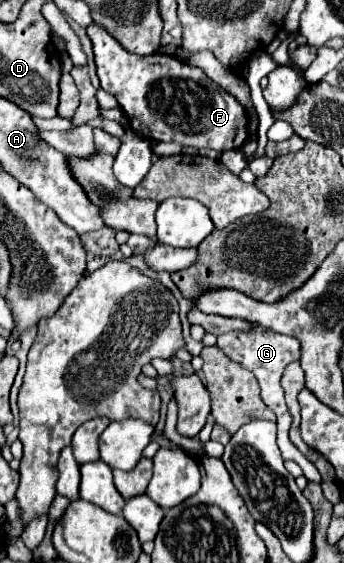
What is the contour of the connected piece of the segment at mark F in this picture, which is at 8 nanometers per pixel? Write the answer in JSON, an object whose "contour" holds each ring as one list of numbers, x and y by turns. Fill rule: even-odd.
{"contour":[[90,23,86,29,98,67,100,85,114,95,126,113,130,127,146,139,174,141,196,149,210,147,216,151,238,149,248,135,246,109,230,93,208,81,202,69,188,65,178,57,138,57,120,47,120,43,100,25]]}

